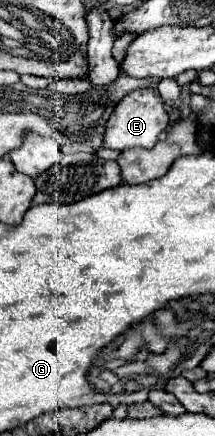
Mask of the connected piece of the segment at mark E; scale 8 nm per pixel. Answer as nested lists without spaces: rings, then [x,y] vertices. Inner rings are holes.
[[[136,90],[128,96],[124,96],[118,106],[114,108],[112,116],[108,118],[106,132],[104,132],[104,148],[110,150],[126,150],[126,148],[152,148],[158,142],[158,134],[166,130],[168,126],[168,112],[164,108],[164,102],[154,96],[152,90]]]

